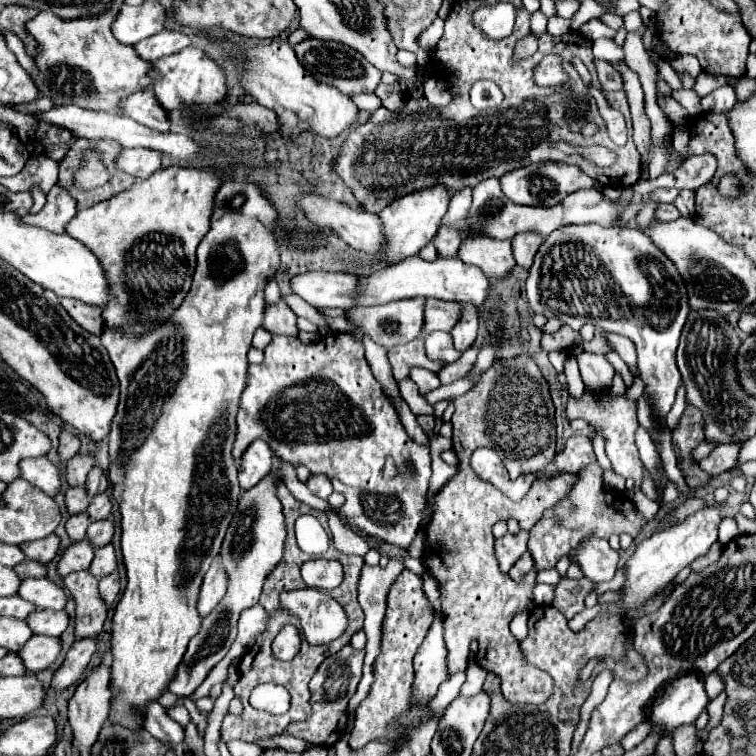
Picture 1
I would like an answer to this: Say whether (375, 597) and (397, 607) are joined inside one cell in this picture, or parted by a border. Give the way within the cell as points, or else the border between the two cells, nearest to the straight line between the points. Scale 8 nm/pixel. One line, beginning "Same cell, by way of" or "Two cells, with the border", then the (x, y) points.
Two cells, with the border (374, 683), (373, 666), (381, 651), (381, 636), (383, 620), (385, 619), (387, 609), (387, 596), (395, 580), (405, 568)

